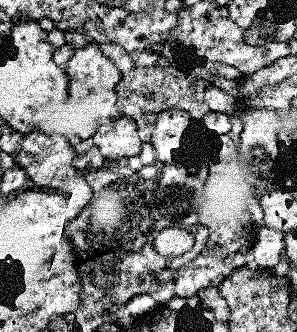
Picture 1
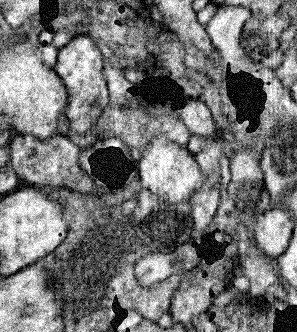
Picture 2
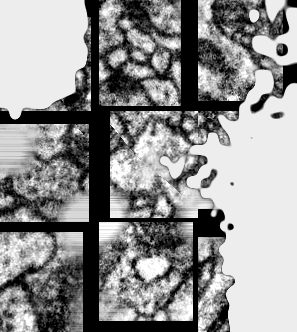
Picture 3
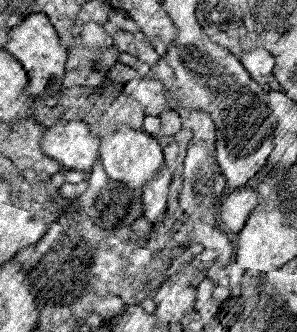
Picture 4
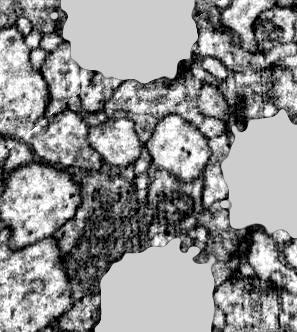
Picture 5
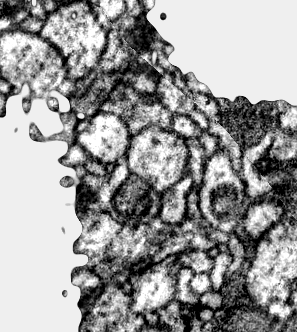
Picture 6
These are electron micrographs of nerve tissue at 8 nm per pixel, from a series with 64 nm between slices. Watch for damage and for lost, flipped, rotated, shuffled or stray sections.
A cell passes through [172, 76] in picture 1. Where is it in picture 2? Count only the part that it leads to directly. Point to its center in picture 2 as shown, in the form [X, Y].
[136, 125]

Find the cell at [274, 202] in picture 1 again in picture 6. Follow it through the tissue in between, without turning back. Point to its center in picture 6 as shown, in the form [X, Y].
[259, 218]

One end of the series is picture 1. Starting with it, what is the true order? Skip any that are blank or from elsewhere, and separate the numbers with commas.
1, 5, 2, 3, 4, 6

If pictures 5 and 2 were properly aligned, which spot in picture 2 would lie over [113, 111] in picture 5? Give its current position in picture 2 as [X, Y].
[101, 132]

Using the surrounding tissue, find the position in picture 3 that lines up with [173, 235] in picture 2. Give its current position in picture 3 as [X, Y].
[174, 234]

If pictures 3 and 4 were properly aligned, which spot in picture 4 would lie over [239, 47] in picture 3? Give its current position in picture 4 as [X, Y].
[223, 50]

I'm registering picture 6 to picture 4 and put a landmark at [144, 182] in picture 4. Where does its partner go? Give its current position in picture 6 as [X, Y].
[167, 181]

